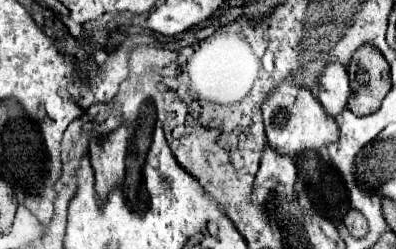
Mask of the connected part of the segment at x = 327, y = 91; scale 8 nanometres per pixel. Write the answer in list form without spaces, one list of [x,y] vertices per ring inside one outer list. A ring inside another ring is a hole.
[[[329,62],[319,77],[319,102],[327,116],[337,118],[347,108],[349,96],[351,88],[346,68],[338,62]]]

